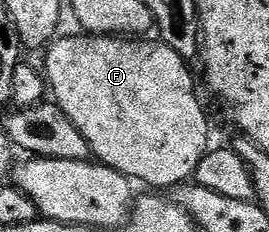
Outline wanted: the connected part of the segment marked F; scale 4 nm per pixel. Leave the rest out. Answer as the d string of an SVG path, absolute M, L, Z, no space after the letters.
M61 36L53 41L43 54L42 69L51 100L64 112L66 119L82 131L82 139L86 139L91 156L133 182L153 185L156 191L168 191L185 184L210 148L208 117L196 98L189 62L159 39L79 36Z

